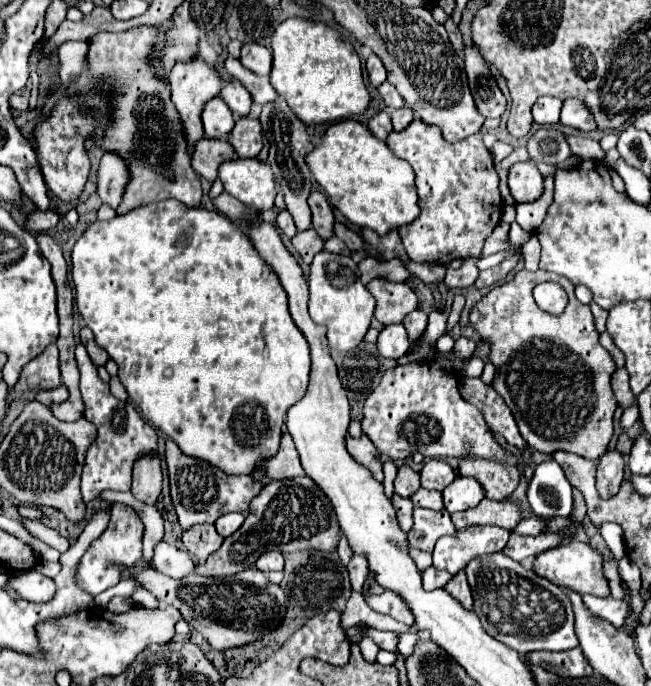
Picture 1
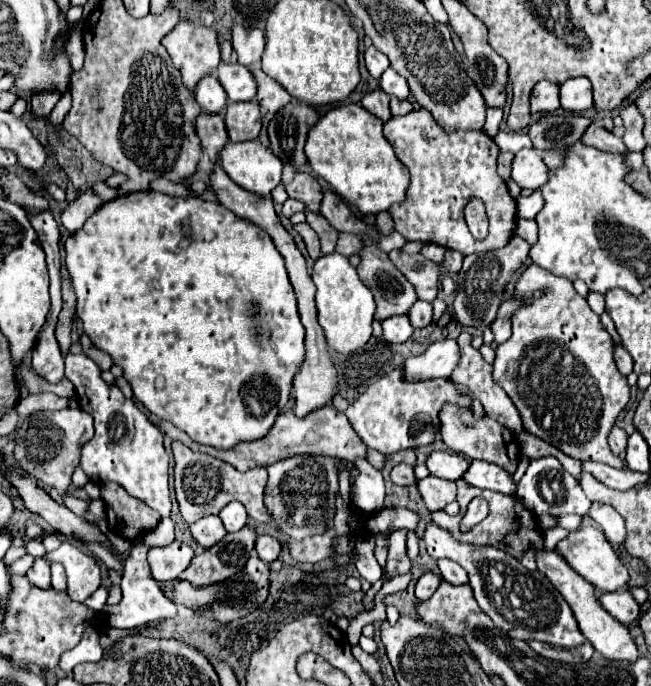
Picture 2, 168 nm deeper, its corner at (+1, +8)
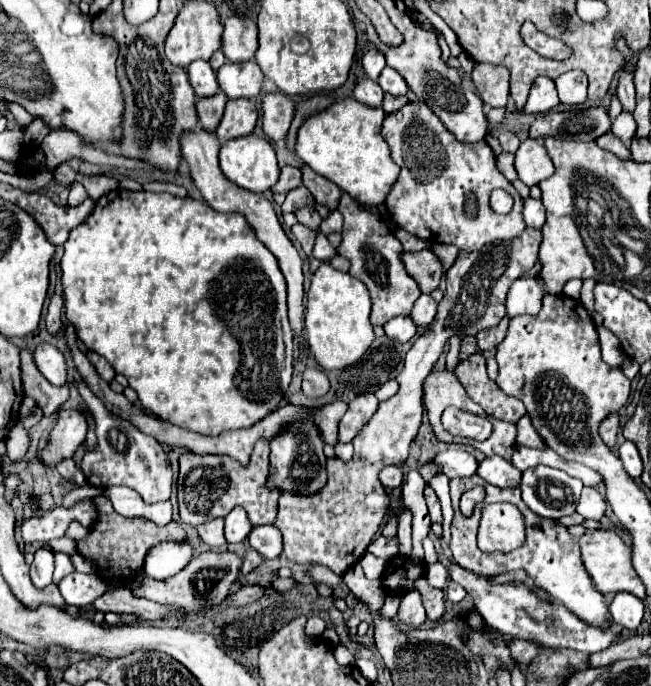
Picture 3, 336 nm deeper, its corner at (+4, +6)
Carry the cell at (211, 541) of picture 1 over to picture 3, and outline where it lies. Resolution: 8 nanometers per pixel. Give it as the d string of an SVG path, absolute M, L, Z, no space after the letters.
M214 518L214 520L198 526L198 534L200 534L202 542L208 546L224 546L226 544L224 520L222 518Z

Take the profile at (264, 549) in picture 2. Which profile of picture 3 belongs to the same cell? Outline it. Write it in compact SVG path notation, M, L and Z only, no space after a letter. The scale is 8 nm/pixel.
M256 526L248 534L250 546L264 558L278 558L282 552L282 536L276 526Z

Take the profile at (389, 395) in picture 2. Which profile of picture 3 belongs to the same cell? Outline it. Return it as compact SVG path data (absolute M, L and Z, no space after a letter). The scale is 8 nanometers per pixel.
M362 394L348 404L346 414L340 420L340 442L352 442L356 434L366 426L366 422L378 410L378 398L374 394Z

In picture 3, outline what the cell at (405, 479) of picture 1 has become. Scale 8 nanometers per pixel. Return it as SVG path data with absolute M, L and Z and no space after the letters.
M386 466L380 474L380 480L386 488L398 488L402 486L402 480L404 480L404 474L400 470L400 466Z

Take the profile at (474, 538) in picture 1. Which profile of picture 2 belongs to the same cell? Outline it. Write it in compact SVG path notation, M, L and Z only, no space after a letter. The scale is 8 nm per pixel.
M439 560L439 570L443 574L443 580L447 580L453 586L467 584L467 572L453 560Z

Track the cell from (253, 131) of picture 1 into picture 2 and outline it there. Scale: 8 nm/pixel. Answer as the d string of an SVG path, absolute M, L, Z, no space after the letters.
M233 102L225 114L227 134L231 142L255 140L261 130L261 112L255 102Z

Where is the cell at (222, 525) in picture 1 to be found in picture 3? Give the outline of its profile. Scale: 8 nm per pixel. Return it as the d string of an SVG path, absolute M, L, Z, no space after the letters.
M232 508L232 512L224 520L226 520L224 532L226 532L226 540L228 542L236 544L236 542L246 540L246 536L252 530L252 526L250 526L250 522L246 518L246 512L242 508Z

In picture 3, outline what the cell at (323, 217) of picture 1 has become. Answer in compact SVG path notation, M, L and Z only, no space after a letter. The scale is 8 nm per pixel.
M284 166L282 172L280 172L280 180L278 184L272 186L272 192L288 192L288 190L294 190L302 186L302 172L294 166Z

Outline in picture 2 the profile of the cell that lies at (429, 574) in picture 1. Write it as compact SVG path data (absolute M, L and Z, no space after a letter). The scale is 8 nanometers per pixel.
M425 572L425 574L419 578L417 586L415 586L415 596L417 596L417 600L429 600L429 598L433 596L433 592L437 590L439 582L441 582L439 576L435 576L435 574L431 574L431 572Z

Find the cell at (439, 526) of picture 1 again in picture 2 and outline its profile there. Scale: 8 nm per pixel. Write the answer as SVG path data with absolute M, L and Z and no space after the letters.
M429 522L423 540L431 558L449 558L465 568L477 604L511 638L541 640L561 648L577 648L587 642L587 638L581 634L577 626L577 620L569 604L541 572L525 570L525 566L519 560L515 560L503 550L461 544L447 530L435 526L433 522Z

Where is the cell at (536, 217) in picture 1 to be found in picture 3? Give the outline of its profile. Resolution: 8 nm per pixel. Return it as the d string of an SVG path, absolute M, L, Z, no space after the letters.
M526 198L522 214L524 214L524 222L528 228L540 228L544 224L544 206L540 200Z

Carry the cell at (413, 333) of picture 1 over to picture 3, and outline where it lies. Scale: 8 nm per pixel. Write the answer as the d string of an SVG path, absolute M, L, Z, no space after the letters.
M422 294L422 296L414 302L414 308L412 308L412 312L410 312L410 318L414 320L416 326L428 326L428 324L434 320L434 316L436 316L436 306L438 306L438 304L432 300L432 296Z

